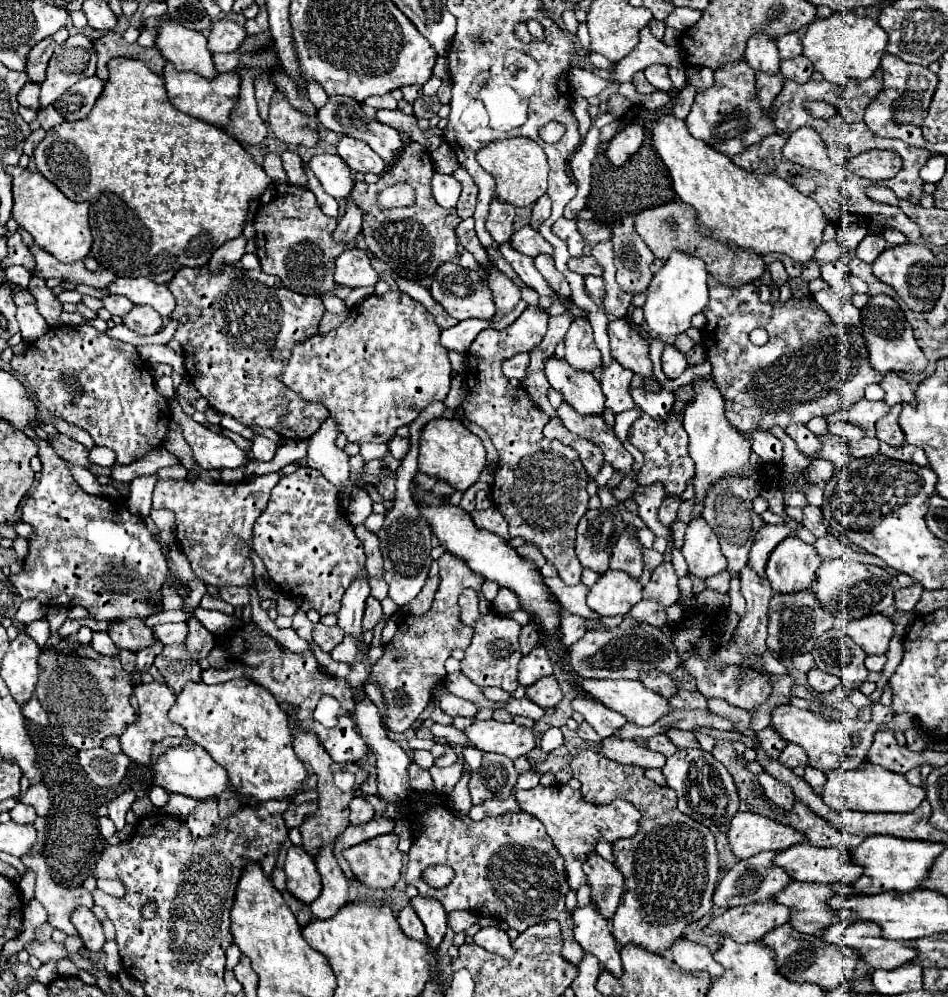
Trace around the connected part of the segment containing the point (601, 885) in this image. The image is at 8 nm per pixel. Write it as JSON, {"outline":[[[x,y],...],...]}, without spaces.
{"outline":[[[592,852],[592,856],[588,856],[588,860],[584,862],[584,874],[588,876],[588,884],[592,886],[592,902],[598,904],[604,918],[612,918],[624,890],[622,874],[614,868],[612,862],[604,860],[596,852]]]}

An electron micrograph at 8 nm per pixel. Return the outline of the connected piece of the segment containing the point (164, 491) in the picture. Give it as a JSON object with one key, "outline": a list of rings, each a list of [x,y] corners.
{"outline":[[[264,474],[246,478],[238,484],[226,482],[204,482],[204,480],[158,480],[152,494],[152,508],[172,510],[176,516],[176,538],[186,552],[192,572],[206,586],[254,586],[254,564],[250,558],[252,552],[252,526],[260,512],[270,500],[270,490],[280,480],[278,474]]]}

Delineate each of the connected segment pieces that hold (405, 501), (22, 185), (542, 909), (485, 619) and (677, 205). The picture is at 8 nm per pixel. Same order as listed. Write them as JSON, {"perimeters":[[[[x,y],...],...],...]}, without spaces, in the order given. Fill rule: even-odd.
{"perimeters":[[[[432,402],[428,406],[426,412],[422,412],[412,424],[410,424],[410,452],[408,456],[402,460],[402,466],[396,470],[396,500],[394,500],[394,508],[386,512],[386,520],[378,532],[380,538],[380,550],[384,556],[384,580],[390,586],[388,596],[398,604],[398,606],[406,606],[410,604],[422,590],[426,578],[428,578],[428,568],[432,564],[430,558],[430,550],[432,550],[432,532],[430,526],[422,520],[420,512],[416,510],[416,504],[412,502],[412,492],[410,492],[410,484],[418,472],[418,432],[422,430],[422,426],[426,422],[430,422],[432,418],[442,416],[442,412],[446,410],[444,402]]],[[[20,170],[12,172],[12,194],[14,194],[14,208],[12,218],[26,228],[34,242],[56,256],[60,262],[72,264],[84,260],[92,248],[92,234],[90,234],[90,218],[88,218],[88,202],[70,202],[52,182],[48,182],[38,172]]],[[[412,762],[408,772],[410,786],[420,792],[422,798],[416,798],[412,804],[418,818],[414,820],[414,842],[408,852],[406,884],[416,886],[422,896],[436,898],[446,912],[470,910],[494,916],[518,932],[524,932],[538,922],[558,920],[564,936],[562,956],[572,964],[580,964],[584,950],[572,940],[572,918],[564,908],[568,892],[564,860],[548,838],[544,824],[536,816],[528,816],[528,812],[508,812],[480,822],[458,818],[442,804],[442,796],[434,790],[428,770]],[[438,864],[454,870],[452,882],[444,888],[432,888],[422,878],[422,872],[428,866]]],[[[464,590],[460,600],[460,620],[468,626],[472,626],[474,636],[470,646],[466,648],[466,656],[460,662],[462,672],[476,684],[476,686],[498,686],[502,690],[514,692],[518,686],[516,674],[518,674],[518,662],[522,658],[520,646],[518,646],[518,634],[520,634],[520,624],[508,616],[500,616],[496,612],[480,614],[478,608],[478,596],[474,590]]],[[[668,202],[656,208],[648,208],[636,216],[636,232],[642,236],[642,240],[648,244],[648,248],[654,252],[656,258],[668,260],[672,250],[684,250],[690,252],[706,262],[706,270],[722,284],[738,286],[746,282],[754,282],[764,274],[764,258],[756,256],[754,252],[748,252],[746,248],[728,248],[726,244],[720,244],[720,240],[712,240],[704,236],[698,228],[696,210],[684,202]]]]}

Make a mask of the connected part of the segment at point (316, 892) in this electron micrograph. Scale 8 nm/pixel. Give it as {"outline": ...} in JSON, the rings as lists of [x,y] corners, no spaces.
{"outline":[[[292,846],[288,850],[284,872],[288,878],[286,888],[292,896],[302,900],[304,904],[312,904],[320,896],[322,892],[320,874],[316,870],[314,858],[308,856],[308,852],[304,852],[302,846]]]}

